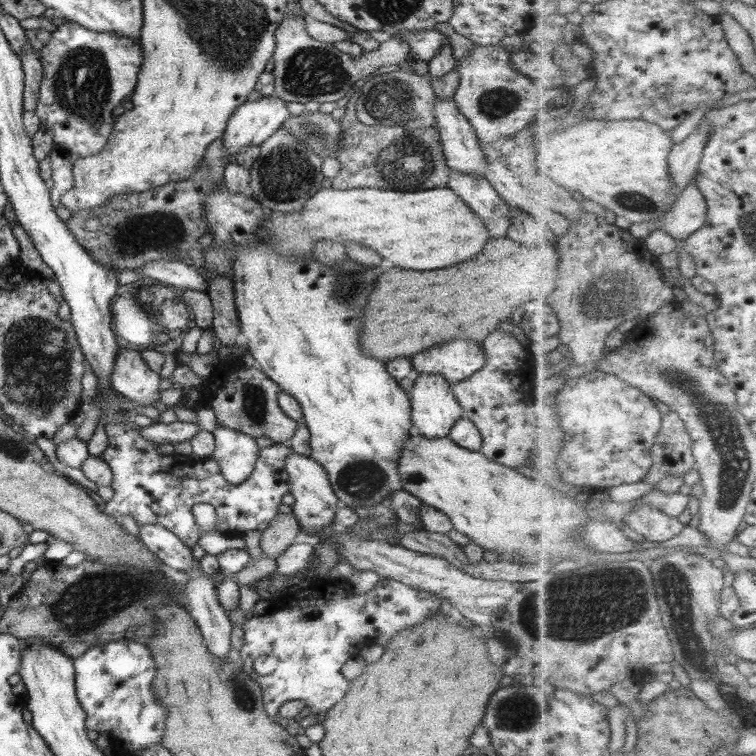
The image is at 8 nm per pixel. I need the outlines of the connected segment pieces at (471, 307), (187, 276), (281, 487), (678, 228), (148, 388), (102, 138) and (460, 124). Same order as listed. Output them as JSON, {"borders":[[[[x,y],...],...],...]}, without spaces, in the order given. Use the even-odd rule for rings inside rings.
{"borders":[[[[490,238],[482,254],[446,270],[402,270],[384,272],[364,308],[362,348],[382,362],[412,356],[444,340],[484,340],[512,310],[524,302],[550,298],[561,282],[562,255],[554,240],[548,245],[522,245],[511,238]]],[[[154,260],[138,268],[136,272],[142,277],[160,281],[166,286],[175,286],[188,291],[200,291],[206,293],[206,279],[200,274],[199,269],[194,269],[184,260]]],[[[125,414],[122,422],[109,420],[104,426],[108,435],[108,448],[102,452],[102,458],[110,467],[113,474],[112,489],[114,497],[102,509],[102,512],[118,520],[122,515],[130,515],[138,525],[152,523],[173,532],[186,546],[193,547],[202,536],[202,527],[196,523],[192,507],[196,504],[212,505],[218,516],[218,532],[230,530],[230,532],[246,532],[246,530],[263,531],[274,517],[278,516],[278,506],[282,503],[282,497],[289,493],[288,473],[285,470],[286,458],[289,458],[292,450],[287,445],[266,446],[259,450],[254,471],[251,476],[242,482],[242,485],[230,485],[222,477],[222,472],[211,459],[196,460],[192,457],[186,458],[176,454],[162,455],[156,451],[156,444],[145,440],[139,434],[139,428],[128,414]]],[[[694,178],[692,184],[678,196],[677,204],[668,211],[662,221],[634,223],[630,230],[636,237],[646,240],[646,237],[656,230],[663,229],[674,238],[686,242],[687,238],[706,226],[708,219],[708,199],[698,187],[698,179]]],[[[121,342],[112,371],[112,388],[137,405],[160,400],[160,376],[140,356],[140,348]]],[[[65,21],[40,49],[42,81],[38,91],[38,118],[50,127],[55,148],[88,157],[98,154],[114,128],[112,110],[134,92],[143,61],[140,42],[114,32],[92,32],[74,21]]],[[[436,97],[432,114],[436,118],[436,128],[446,164],[452,171],[484,177],[488,162],[484,158],[474,127],[460,113],[454,99],[450,97],[441,100]]]]}

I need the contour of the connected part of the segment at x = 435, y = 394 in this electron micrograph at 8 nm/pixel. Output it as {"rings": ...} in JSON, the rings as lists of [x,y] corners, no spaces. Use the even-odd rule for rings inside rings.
{"rings":[[[420,373],[413,375],[414,385],[408,392],[411,412],[411,424],[414,431],[427,438],[446,438],[458,419],[464,418],[464,410],[452,394],[451,384],[440,374]]]}

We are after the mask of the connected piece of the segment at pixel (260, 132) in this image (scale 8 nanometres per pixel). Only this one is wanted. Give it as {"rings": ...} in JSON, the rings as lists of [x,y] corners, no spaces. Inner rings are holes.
{"rings":[[[274,94],[262,95],[258,100],[238,106],[228,119],[222,136],[226,153],[232,156],[230,161],[235,160],[234,156],[240,149],[262,144],[280,129],[282,122],[291,115],[286,106],[288,101]]]}

